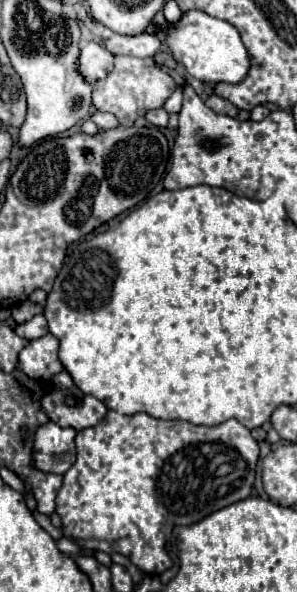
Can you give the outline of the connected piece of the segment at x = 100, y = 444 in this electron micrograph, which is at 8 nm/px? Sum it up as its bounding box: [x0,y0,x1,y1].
[55,411,259,575]

